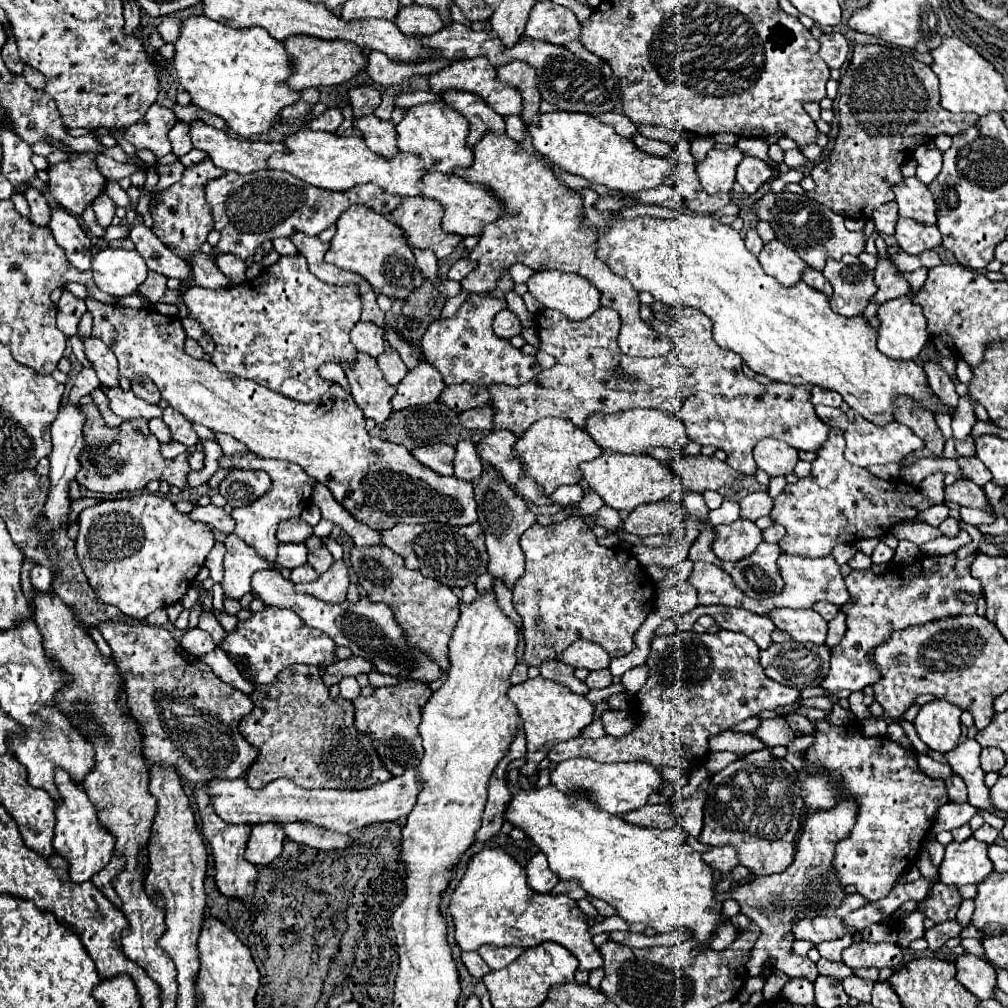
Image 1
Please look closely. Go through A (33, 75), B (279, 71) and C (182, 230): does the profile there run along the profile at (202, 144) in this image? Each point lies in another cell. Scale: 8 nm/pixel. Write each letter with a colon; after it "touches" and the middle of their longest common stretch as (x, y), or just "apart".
A: apart
B: touches (238, 136)
C: touches (216, 165)

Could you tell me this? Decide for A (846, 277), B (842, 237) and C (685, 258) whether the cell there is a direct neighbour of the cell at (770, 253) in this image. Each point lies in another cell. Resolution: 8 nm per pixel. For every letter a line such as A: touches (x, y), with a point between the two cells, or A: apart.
A: apart
B: touches (794, 250)
C: touches (774, 276)

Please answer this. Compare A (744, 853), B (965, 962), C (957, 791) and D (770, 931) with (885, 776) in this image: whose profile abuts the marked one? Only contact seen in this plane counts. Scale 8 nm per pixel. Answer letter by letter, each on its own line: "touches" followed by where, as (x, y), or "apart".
A: touches (800, 794)
B: apart
C: touches (946, 790)
D: touches (841, 838)

